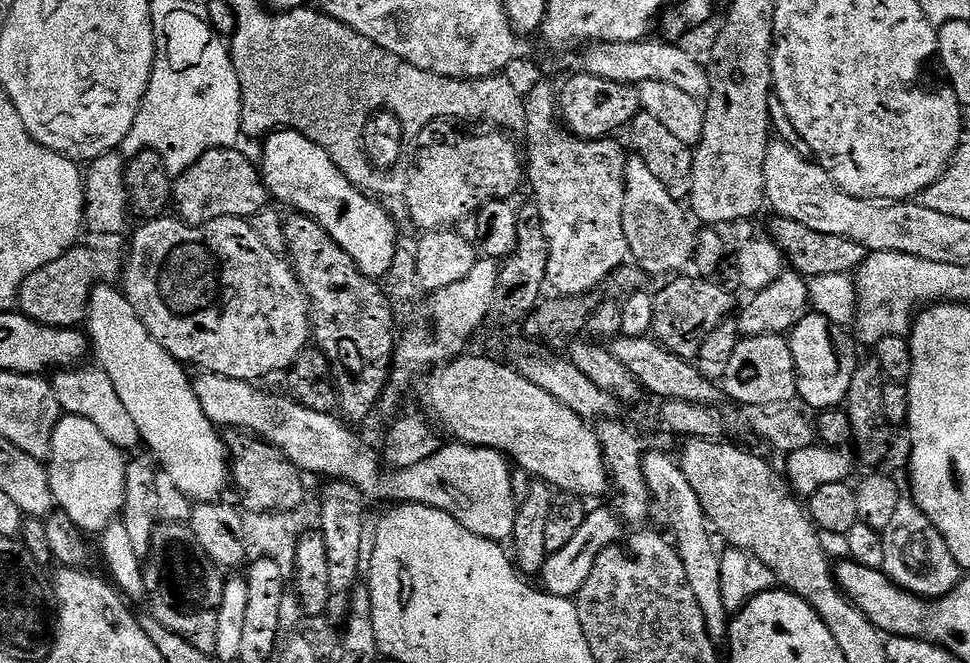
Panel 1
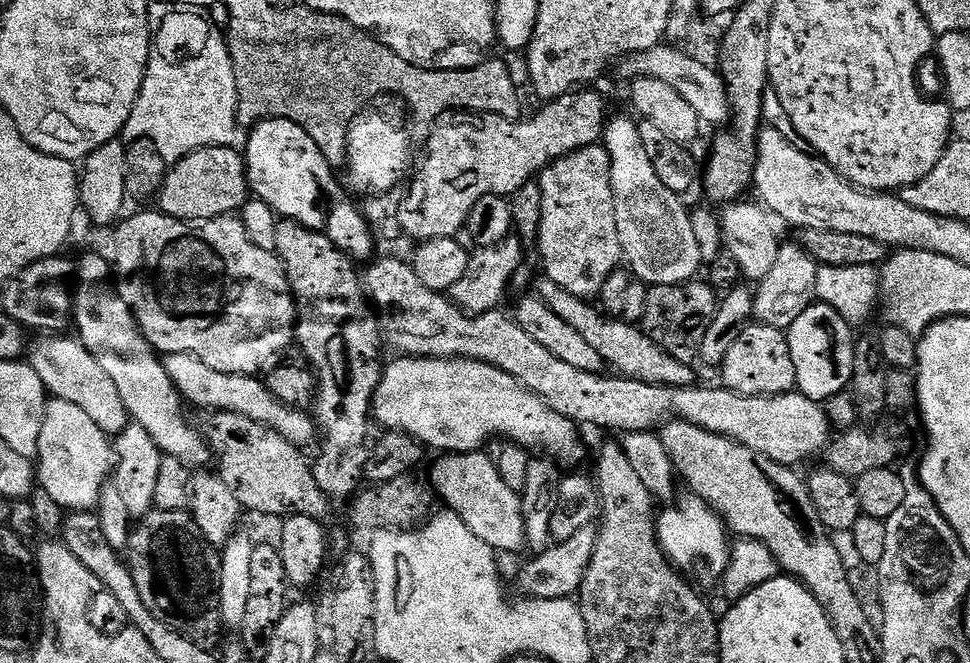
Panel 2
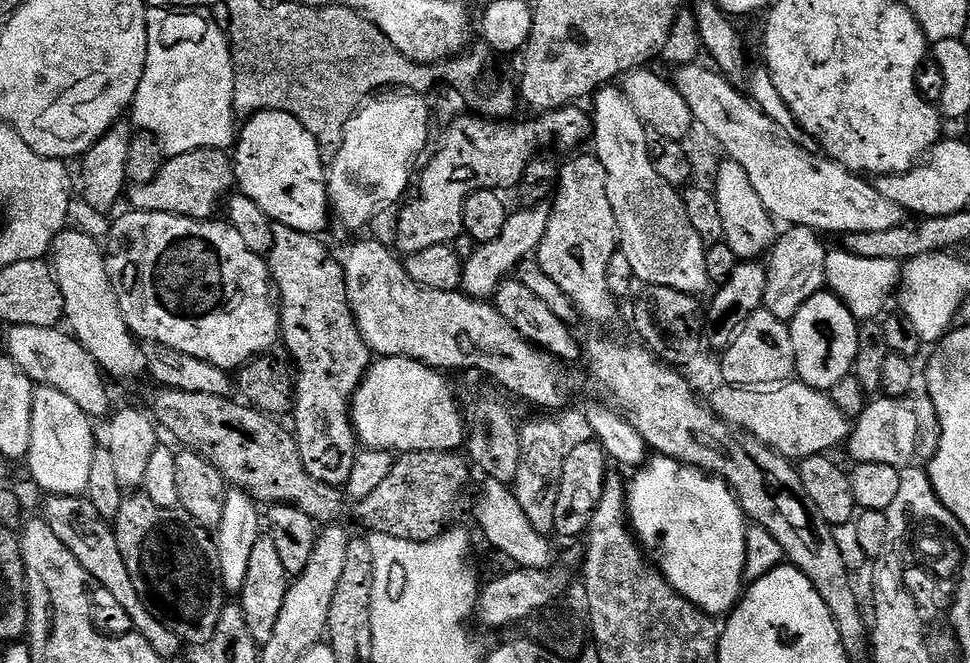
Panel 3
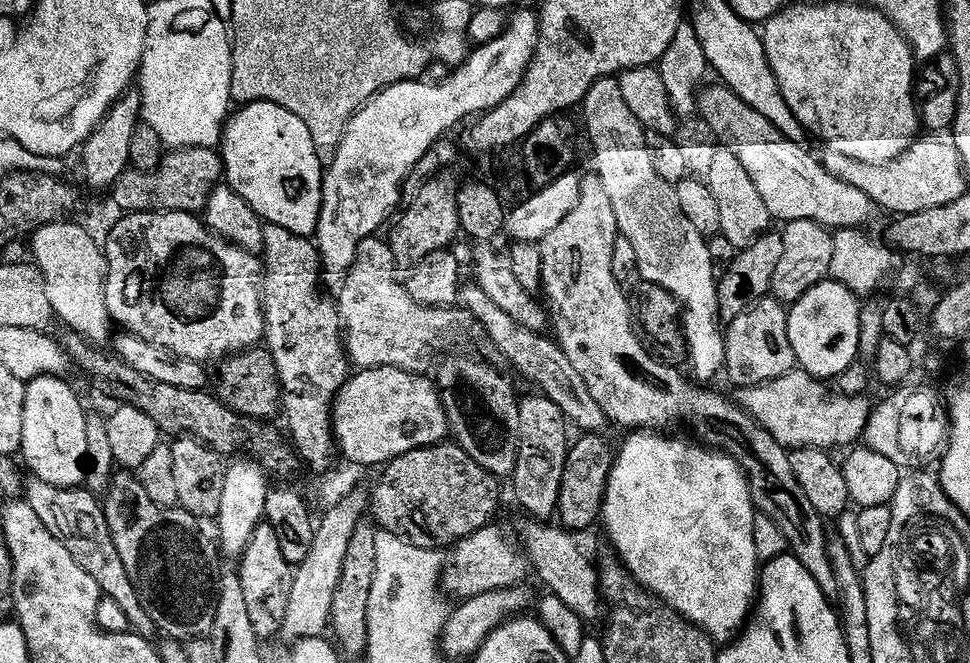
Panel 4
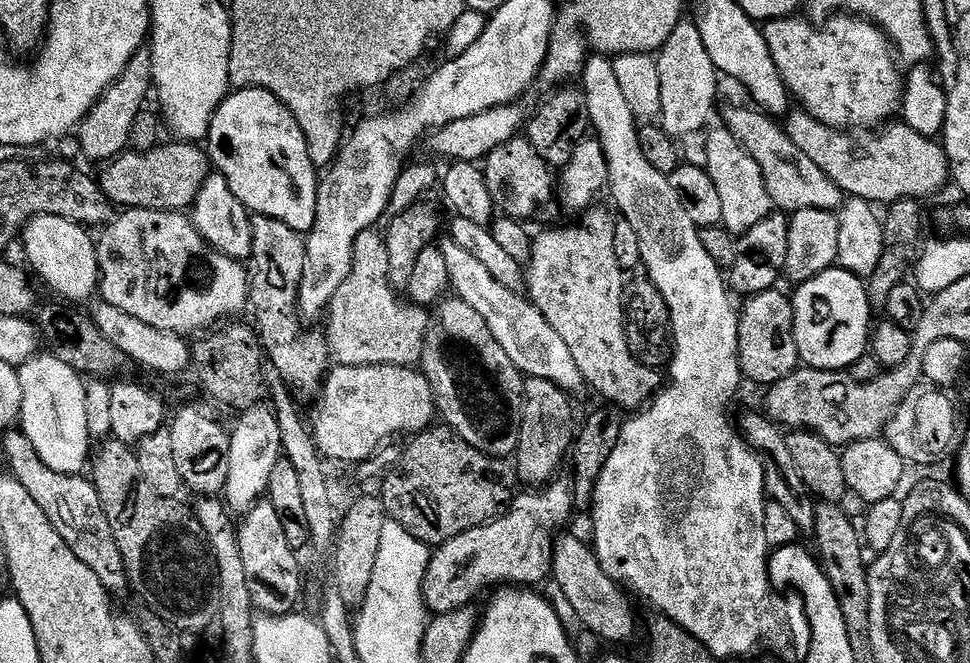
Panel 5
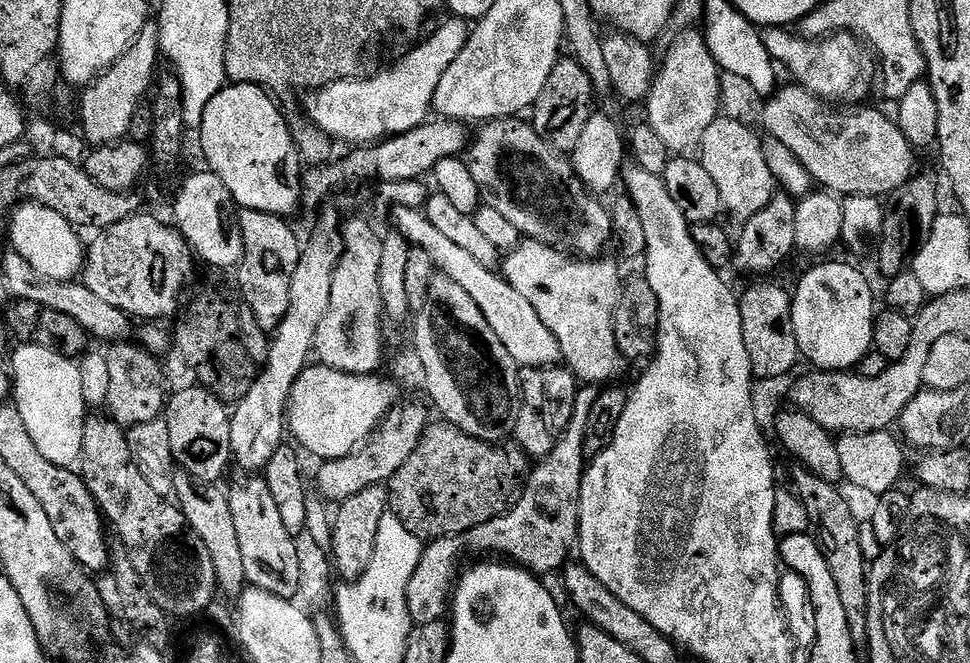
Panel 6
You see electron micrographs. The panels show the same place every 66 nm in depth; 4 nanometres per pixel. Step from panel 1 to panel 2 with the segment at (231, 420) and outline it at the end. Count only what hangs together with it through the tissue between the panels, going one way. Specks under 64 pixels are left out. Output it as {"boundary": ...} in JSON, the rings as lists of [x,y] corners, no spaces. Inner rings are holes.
{"boundary":[[[185,356],[179,361],[180,372],[172,372],[172,381],[180,390],[180,395],[189,405],[196,408],[208,408],[212,412],[233,412],[242,414],[242,418],[251,418],[254,422],[262,422],[262,426],[270,426],[270,430],[278,430],[282,438],[291,444],[305,446],[318,436],[316,421],[307,411],[292,408],[268,389],[263,379],[242,374],[222,374],[222,370],[214,370],[193,356]],[[481,450],[478,452],[458,452],[455,454],[444,454],[439,457],[440,461],[432,468],[432,484],[430,480],[430,488],[437,497],[444,499],[443,507],[450,512],[456,512],[458,518],[462,518],[462,522],[466,522],[466,526],[470,526],[470,530],[474,530],[474,534],[478,534],[478,538],[482,538],[482,542],[486,542],[486,546],[490,546],[497,553],[503,552],[520,552],[525,551],[528,539],[526,538],[526,530],[524,529],[524,506],[521,497],[514,490],[510,490],[509,486],[502,480],[502,475],[499,474],[499,468],[496,465],[495,459],[491,455],[487,456],[487,451]]]}

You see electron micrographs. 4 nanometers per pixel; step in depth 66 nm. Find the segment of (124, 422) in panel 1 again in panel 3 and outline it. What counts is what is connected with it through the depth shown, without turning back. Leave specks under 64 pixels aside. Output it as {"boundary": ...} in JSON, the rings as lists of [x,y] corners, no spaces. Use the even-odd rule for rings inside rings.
{"boundary":[[[11,325],[6,338],[6,354],[19,365],[21,371],[38,384],[58,389],[77,402],[79,408],[90,418],[107,417],[110,396],[104,382],[103,369],[95,358],[85,350],[80,341],[60,328]]]}

